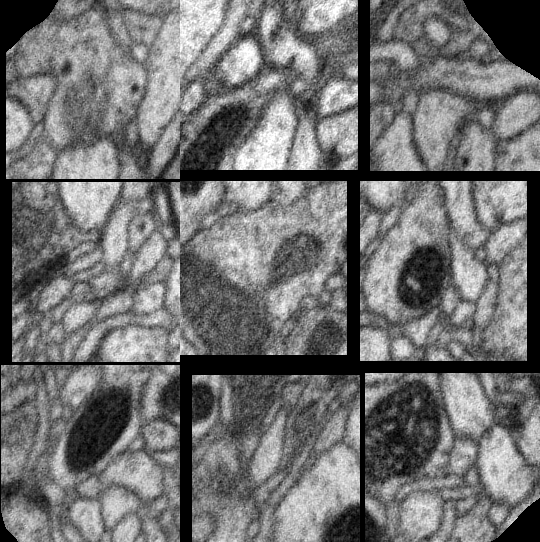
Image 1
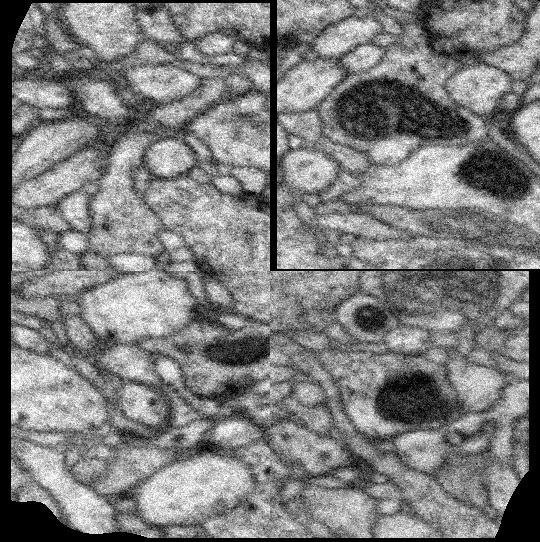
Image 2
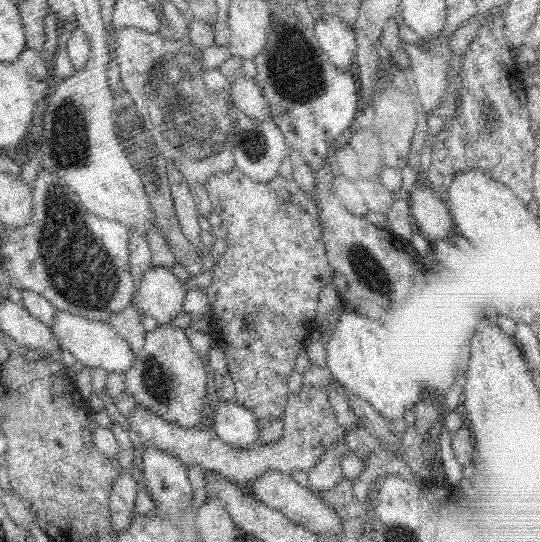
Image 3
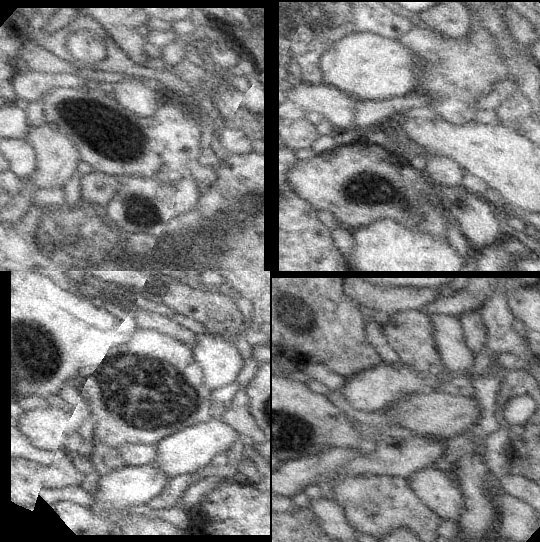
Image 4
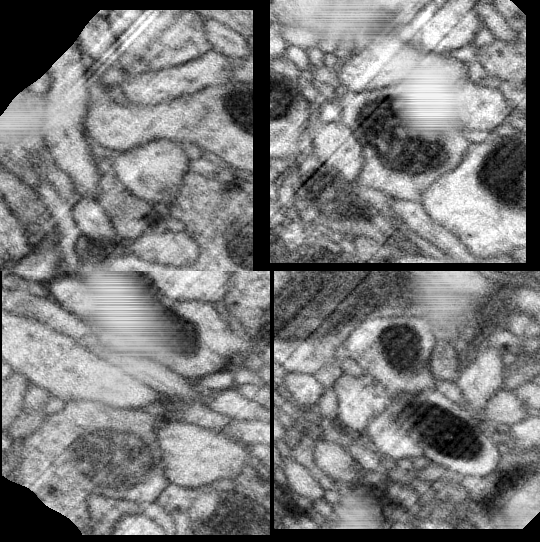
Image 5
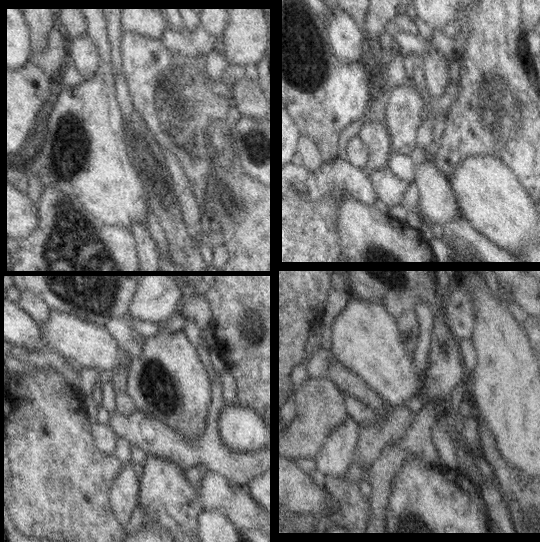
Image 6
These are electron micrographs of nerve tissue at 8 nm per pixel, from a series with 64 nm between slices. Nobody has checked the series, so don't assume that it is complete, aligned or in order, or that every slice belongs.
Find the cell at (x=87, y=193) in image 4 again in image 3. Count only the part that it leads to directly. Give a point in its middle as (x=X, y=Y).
(x=246, y=94)

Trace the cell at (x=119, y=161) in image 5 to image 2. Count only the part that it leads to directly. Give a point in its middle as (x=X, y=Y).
(x=167, y=158)

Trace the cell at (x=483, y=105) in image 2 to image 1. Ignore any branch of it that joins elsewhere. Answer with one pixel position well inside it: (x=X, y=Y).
(x=421, y=515)

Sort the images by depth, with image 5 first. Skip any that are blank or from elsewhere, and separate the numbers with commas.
5, 1, 4, 6, 3, 2

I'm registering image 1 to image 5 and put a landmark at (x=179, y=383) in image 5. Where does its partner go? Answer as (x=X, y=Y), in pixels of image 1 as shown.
(x=158, y=174)

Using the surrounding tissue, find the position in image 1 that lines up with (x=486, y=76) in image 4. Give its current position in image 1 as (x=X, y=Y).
(x=102, y=54)

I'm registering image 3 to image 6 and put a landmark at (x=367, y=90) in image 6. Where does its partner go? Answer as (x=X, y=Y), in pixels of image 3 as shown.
(x=356, y=100)

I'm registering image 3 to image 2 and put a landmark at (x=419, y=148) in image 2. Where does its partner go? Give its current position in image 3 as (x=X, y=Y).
(x=92, y=214)

